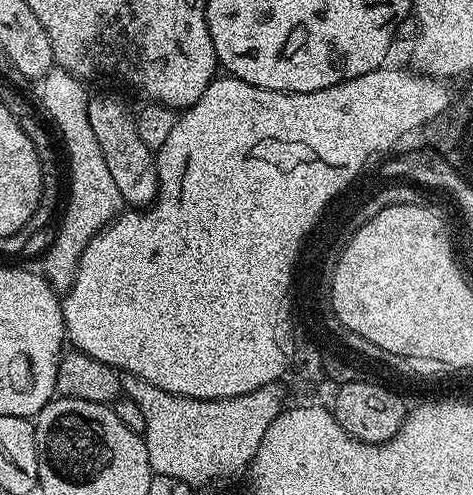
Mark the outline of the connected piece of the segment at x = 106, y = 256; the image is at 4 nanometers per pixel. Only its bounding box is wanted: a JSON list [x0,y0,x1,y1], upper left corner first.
[61,67,438,401]

